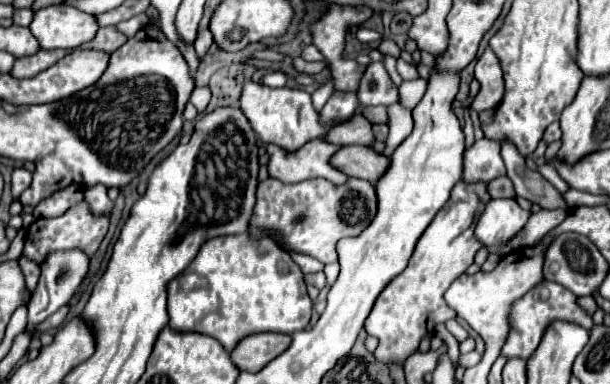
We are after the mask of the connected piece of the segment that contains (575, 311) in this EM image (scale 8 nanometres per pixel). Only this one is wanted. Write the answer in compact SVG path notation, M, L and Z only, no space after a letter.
M543 280L541 284L537 284L531 292L527 292L523 298L519 298L513 304L511 310L511 332L509 338L501 350L503 356L507 358L531 358L533 352L537 350L545 330L549 328L549 324L557 322L557 320L565 320L565 322L577 322L579 326L583 326L587 332L593 328L593 318L589 314L585 314L579 306L577 306L577 296L573 292L569 292L567 288L555 284L555 282L547 282Z

